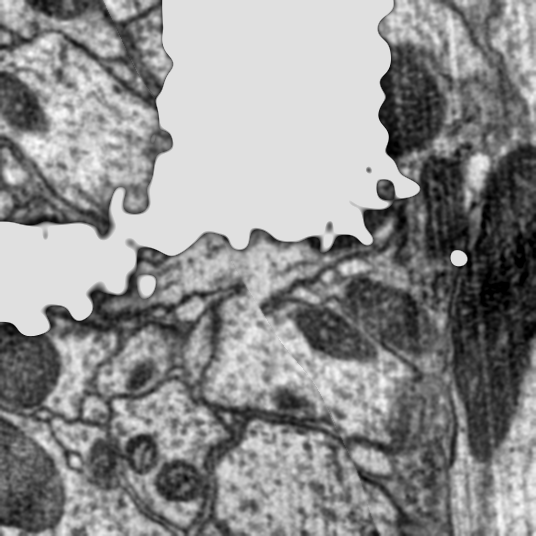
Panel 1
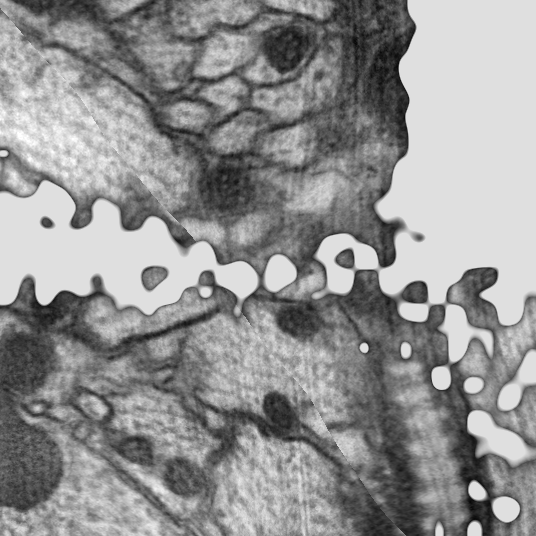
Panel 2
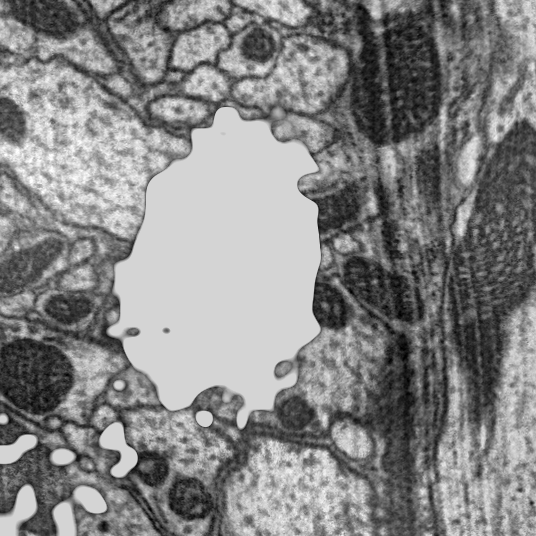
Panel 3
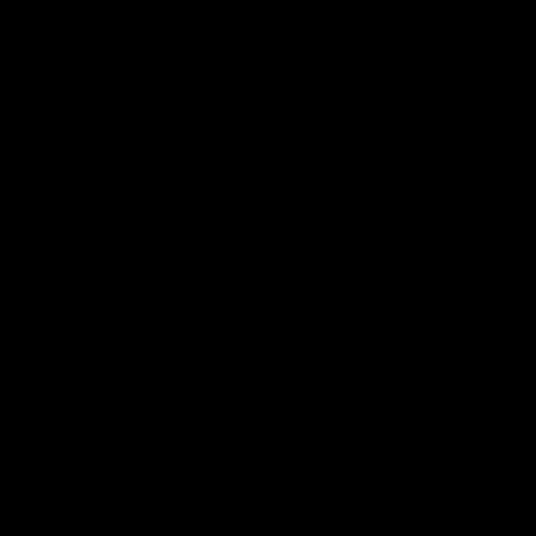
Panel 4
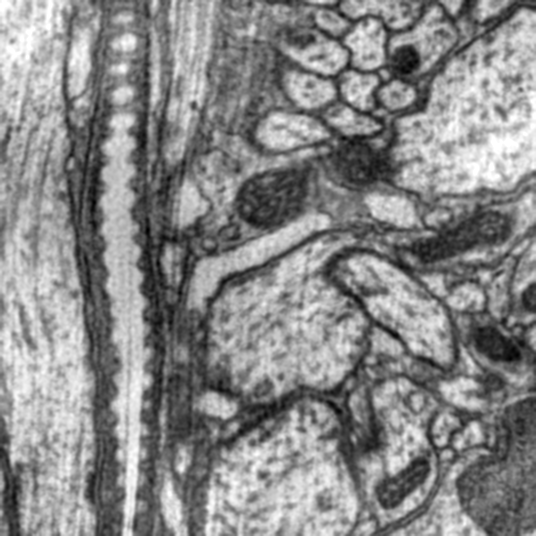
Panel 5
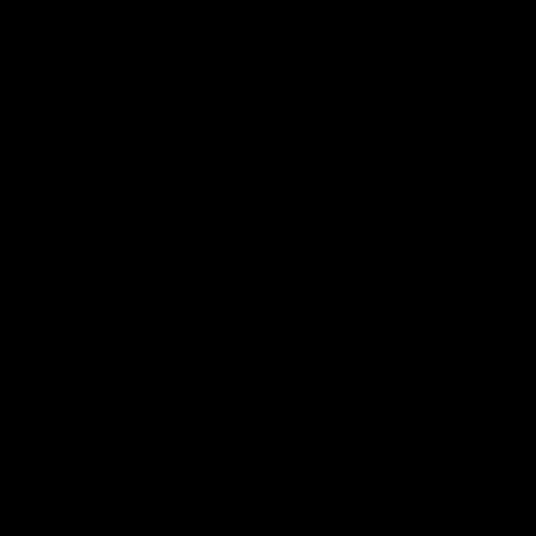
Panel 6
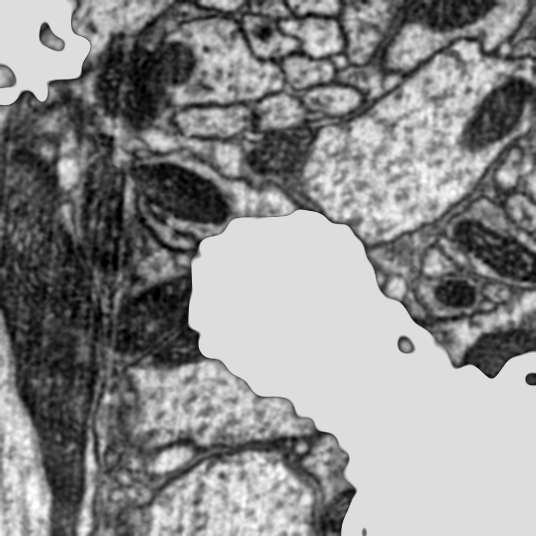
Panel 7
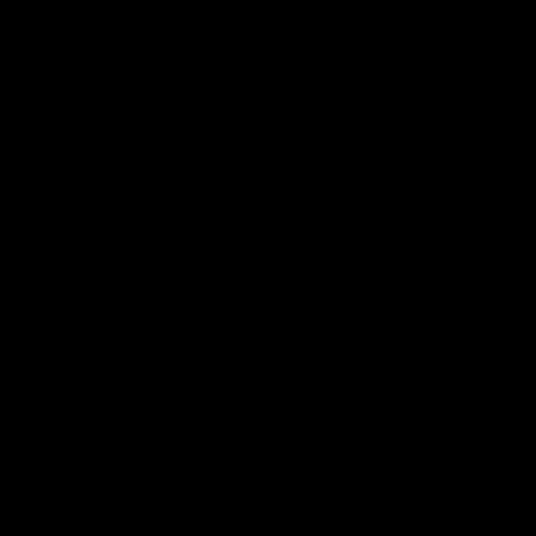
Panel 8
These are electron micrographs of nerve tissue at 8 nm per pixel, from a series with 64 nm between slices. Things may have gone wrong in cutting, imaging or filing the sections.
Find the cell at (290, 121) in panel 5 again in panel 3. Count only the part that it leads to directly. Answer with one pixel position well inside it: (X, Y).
(306, 135)

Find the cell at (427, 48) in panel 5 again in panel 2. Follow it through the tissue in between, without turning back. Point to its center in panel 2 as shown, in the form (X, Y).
(167, 60)

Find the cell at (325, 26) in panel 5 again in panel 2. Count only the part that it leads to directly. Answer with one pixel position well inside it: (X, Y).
(263, 23)

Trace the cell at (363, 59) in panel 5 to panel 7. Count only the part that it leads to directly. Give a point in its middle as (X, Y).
(320, 38)

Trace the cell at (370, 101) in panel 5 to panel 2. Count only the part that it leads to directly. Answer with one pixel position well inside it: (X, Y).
(230, 97)

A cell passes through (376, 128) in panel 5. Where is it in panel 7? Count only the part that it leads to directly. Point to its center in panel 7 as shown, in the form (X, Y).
(279, 112)

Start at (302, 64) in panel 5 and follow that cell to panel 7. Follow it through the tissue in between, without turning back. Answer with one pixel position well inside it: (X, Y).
(267, 44)

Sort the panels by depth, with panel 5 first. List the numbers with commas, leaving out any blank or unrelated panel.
5, 2, 3, 1, 7

